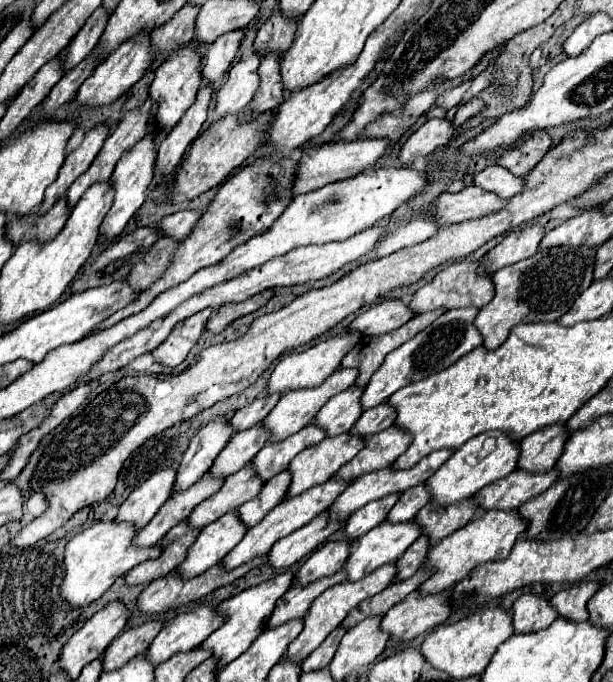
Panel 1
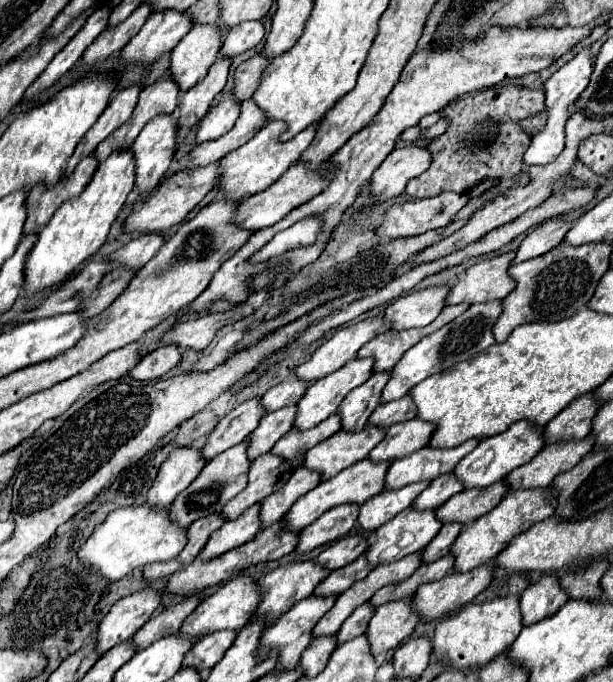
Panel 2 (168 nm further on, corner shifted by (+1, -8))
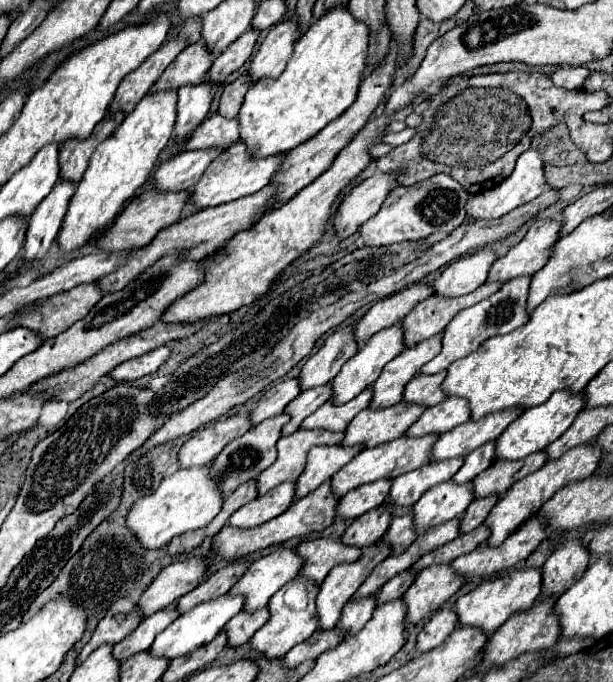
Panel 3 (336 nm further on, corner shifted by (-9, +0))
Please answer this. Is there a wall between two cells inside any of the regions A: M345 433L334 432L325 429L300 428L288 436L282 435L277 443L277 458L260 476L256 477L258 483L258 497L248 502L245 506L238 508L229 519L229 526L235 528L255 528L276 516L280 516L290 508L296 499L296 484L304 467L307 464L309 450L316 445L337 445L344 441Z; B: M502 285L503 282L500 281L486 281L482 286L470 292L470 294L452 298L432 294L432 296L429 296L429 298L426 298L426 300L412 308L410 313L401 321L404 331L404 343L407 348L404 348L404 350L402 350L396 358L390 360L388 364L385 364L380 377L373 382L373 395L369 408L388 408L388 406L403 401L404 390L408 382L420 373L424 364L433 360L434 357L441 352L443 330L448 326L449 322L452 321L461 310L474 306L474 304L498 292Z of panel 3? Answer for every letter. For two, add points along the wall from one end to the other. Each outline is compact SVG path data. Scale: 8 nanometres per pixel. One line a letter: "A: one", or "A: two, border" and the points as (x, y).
A: two, border (294, 481), (283, 481), (259, 495)
B: two, border (442, 331), (438, 331), (407, 347)

